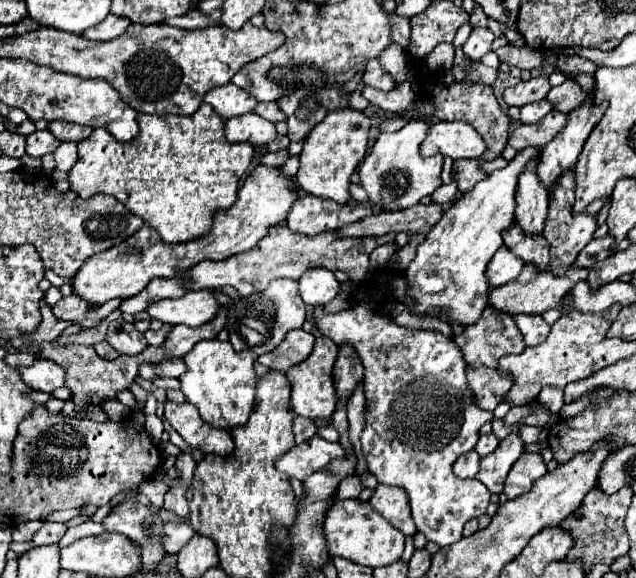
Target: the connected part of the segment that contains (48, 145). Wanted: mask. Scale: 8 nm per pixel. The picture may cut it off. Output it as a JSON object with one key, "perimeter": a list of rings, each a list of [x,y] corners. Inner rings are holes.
{"perimeter":[[[46,128],[42,132],[34,132],[26,138],[26,154],[34,158],[42,158],[48,152],[54,152],[60,146],[60,140],[52,136],[52,132]]]}

